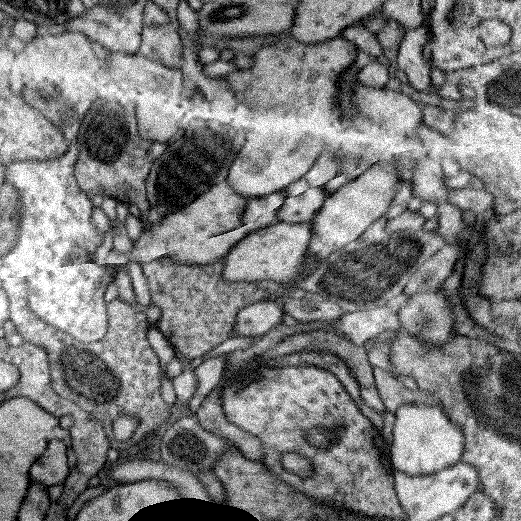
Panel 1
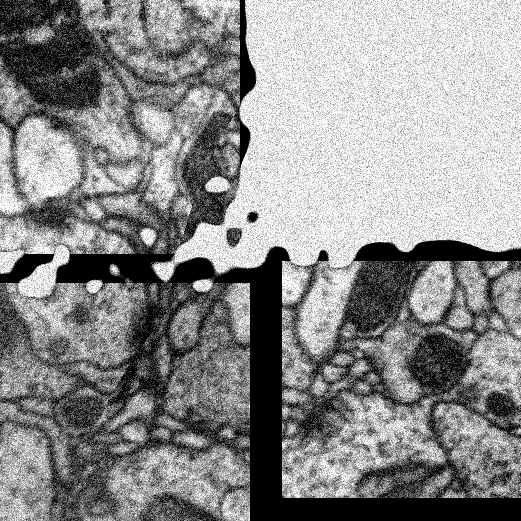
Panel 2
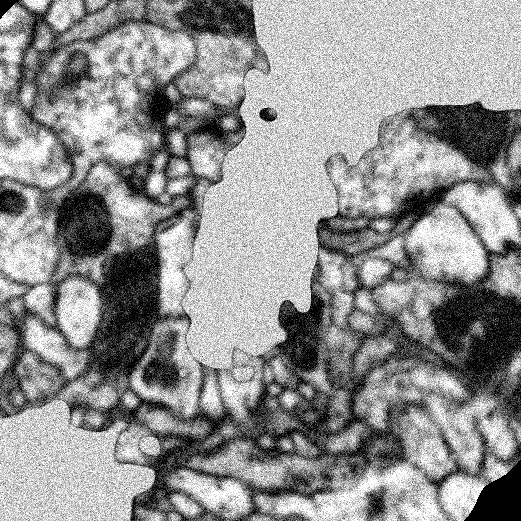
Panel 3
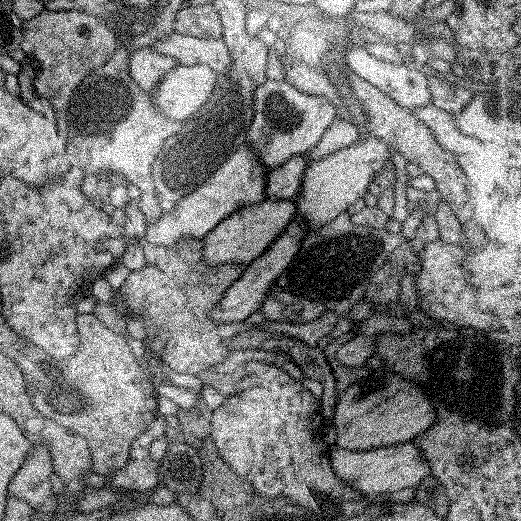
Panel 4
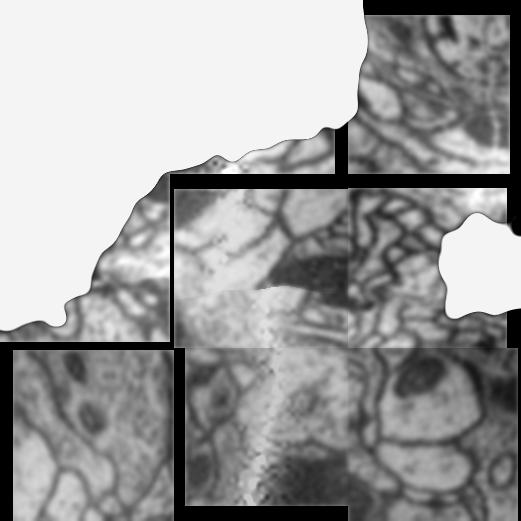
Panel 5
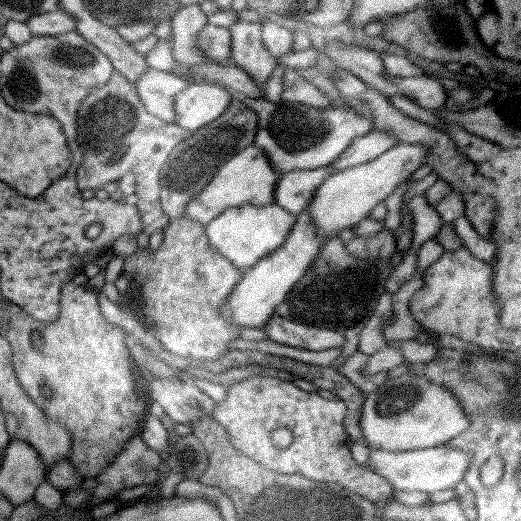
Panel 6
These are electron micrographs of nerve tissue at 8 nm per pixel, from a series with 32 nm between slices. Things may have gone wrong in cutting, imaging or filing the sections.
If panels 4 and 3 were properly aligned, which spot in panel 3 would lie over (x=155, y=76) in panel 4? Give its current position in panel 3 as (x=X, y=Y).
(x=53, y=302)

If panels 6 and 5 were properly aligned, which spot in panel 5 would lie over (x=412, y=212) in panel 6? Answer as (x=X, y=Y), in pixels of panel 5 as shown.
(x=369, y=224)

